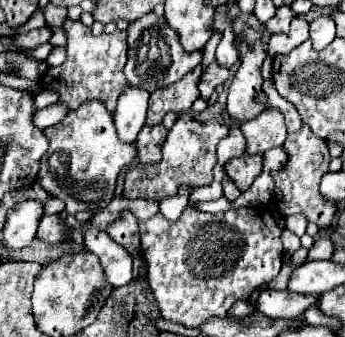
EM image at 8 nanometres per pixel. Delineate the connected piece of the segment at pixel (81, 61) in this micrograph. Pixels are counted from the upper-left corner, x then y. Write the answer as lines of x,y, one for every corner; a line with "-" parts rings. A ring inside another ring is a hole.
66,19
62,29
66,31
68,43
66,43
66,61
60,67
48,67
48,71
42,75
40,83
42,89
56,91
60,95
58,103
64,103
68,109
80,107
80,103
98,99
106,105
110,113
116,111
118,97
126,89
128,81
122,73
126,65
126,31
114,31
114,33
104,33
100,37
94,37
92,31
82,23
82,21
72,21

